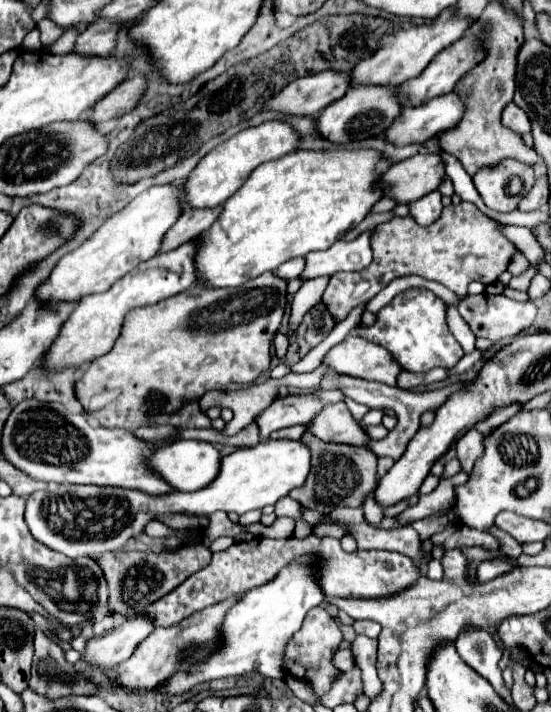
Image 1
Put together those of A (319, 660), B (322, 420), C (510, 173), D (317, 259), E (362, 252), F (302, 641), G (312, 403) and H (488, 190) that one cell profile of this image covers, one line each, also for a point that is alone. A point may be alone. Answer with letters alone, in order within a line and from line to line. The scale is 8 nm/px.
A F
B
C H
D E
G

